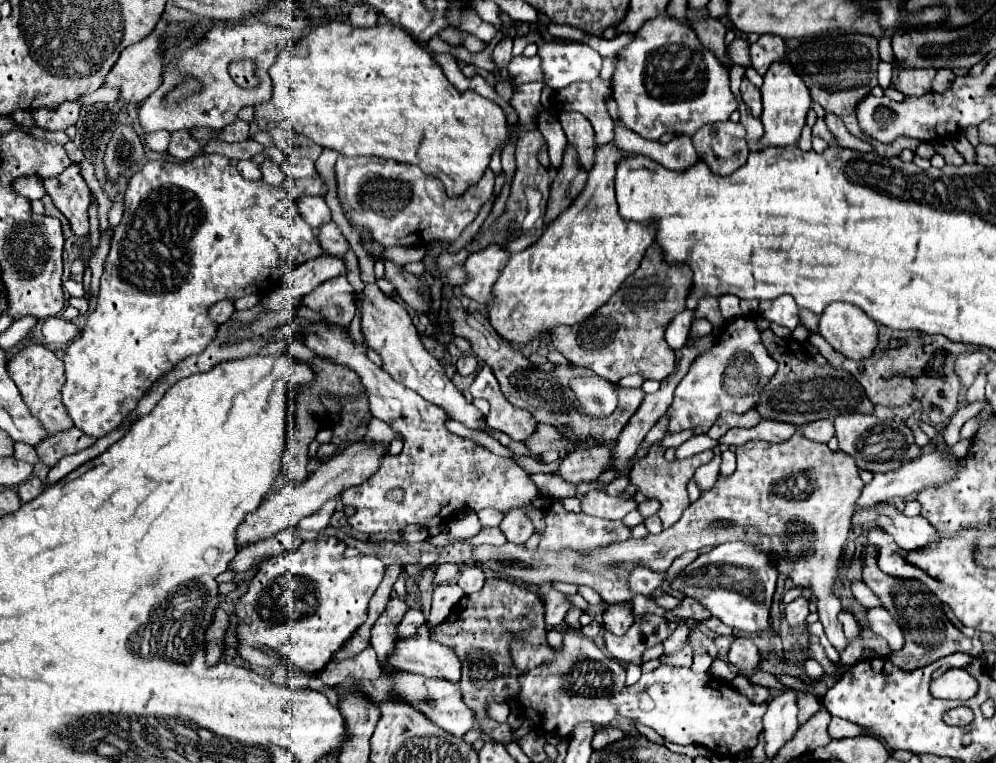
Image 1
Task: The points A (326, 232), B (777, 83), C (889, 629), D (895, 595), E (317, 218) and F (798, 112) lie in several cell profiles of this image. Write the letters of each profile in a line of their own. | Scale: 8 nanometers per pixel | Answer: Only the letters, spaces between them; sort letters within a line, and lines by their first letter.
A
B F
C
D
E

